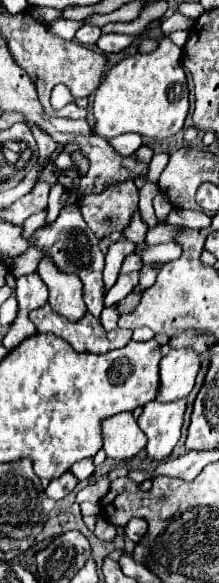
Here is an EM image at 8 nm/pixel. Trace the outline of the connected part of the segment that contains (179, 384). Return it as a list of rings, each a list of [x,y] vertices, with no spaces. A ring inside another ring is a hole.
[[[191,348],[171,350],[161,360],[161,388],[157,392],[159,402],[169,402],[177,398],[185,398],[193,386],[197,372],[201,368],[199,352]]]

